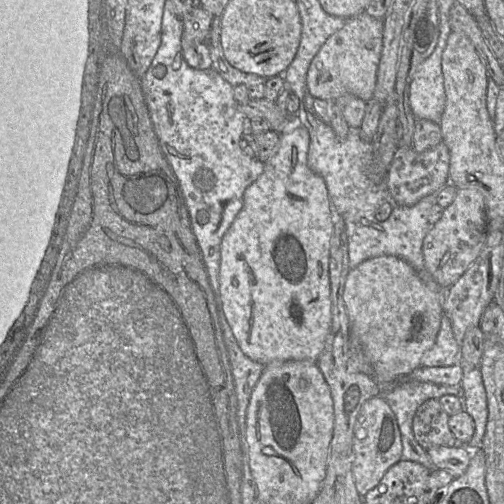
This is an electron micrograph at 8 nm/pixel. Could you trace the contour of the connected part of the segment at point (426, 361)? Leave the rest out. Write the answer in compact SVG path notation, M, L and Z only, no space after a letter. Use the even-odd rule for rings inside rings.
M443 314L435 343L422 356L421 366L446 367L461 363L460 345L454 337L449 318Z

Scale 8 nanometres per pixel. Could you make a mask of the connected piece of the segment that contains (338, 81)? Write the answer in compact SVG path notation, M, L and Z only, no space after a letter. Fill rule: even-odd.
M365 12L347 19L345 25L326 40L309 66L306 83L310 96L329 102L345 94L355 95L364 101L372 99L383 47L383 28L383 19L374 18Z

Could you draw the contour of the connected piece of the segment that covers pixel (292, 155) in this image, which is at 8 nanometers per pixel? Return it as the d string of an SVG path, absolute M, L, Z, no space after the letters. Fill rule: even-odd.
M292 124L286 131L279 133L280 141L277 152L264 163L260 176L246 189L243 206L235 220L224 234L220 247L219 290L220 304L233 335L242 352L251 360L268 365L279 361L317 361L324 348L331 328L331 292L329 279L330 241L334 233L331 201L325 180L307 165L310 134L305 126Z

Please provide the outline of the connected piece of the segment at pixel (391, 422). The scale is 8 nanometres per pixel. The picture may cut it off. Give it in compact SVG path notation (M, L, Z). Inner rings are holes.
M382 396L368 399L361 407L353 428L352 474L359 495L373 489L386 471L401 460L402 441L396 417Z

